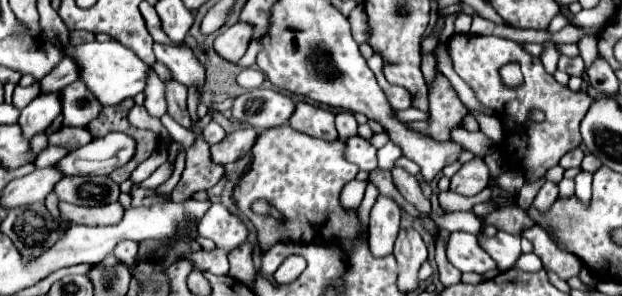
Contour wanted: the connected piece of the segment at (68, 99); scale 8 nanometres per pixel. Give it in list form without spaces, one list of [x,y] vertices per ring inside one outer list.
[[[79,80],[65,86],[59,96],[63,126],[87,126],[93,118],[97,118],[101,110],[101,106],[97,106],[97,100],[85,90],[83,82]]]

